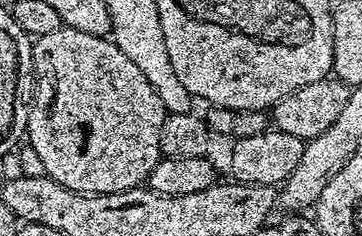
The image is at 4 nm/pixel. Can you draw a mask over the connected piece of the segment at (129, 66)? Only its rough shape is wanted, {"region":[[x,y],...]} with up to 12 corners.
{"region":[[110,37],[34,39],[25,138],[78,194],[142,187],[168,112]]}

